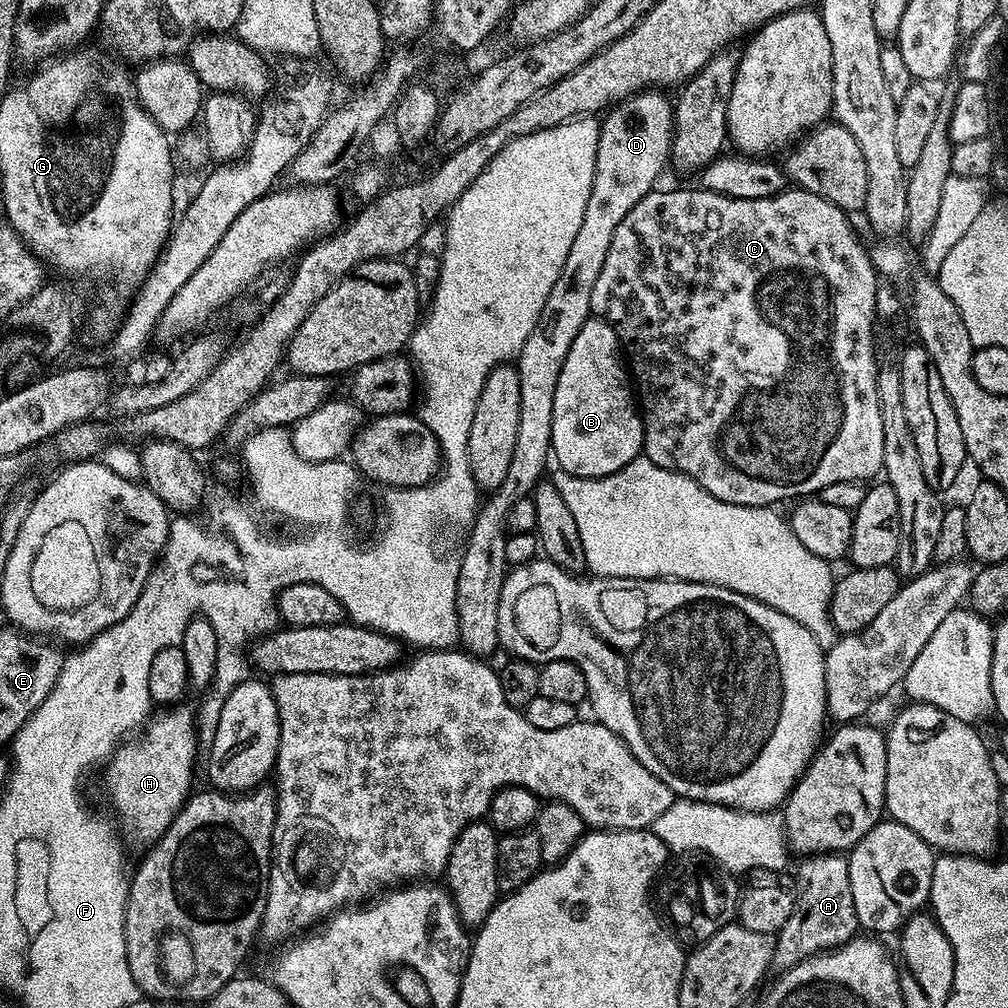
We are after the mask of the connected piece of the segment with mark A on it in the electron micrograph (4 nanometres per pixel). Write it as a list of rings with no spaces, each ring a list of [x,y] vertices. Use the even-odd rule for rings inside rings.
[[[839,852],[808,854],[794,871],[796,901],[790,918],[775,933],[776,949],[772,952],[772,968],[783,970],[819,952],[839,948],[857,935],[860,923],[854,910],[854,894],[850,894],[850,870],[847,855]]]

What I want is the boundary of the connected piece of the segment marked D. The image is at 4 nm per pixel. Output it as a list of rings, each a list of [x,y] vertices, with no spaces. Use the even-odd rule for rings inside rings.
[[[641,90],[633,95],[624,97],[623,100],[611,105],[603,113],[602,119],[599,121],[600,133],[598,134],[598,148],[597,148],[597,161],[594,162],[594,170],[596,173],[593,176],[593,188],[590,190],[589,202],[586,205],[586,210],[582,219],[582,226],[578,229],[578,234],[575,235],[574,242],[571,243],[570,252],[566,257],[566,262],[562,265],[562,272],[558,276],[558,280],[554,282],[553,289],[550,290],[549,297],[546,298],[546,304],[542,308],[541,317],[538,318],[537,325],[534,330],[530,331],[530,336],[526,338],[525,344],[522,346],[518,355],[518,371],[520,373],[520,409],[518,410],[518,438],[514,438],[514,454],[510,458],[510,466],[506,470],[506,478],[502,478],[502,486],[491,489],[487,493],[488,501],[481,503],[476,509],[476,518],[472,522],[472,527],[467,529],[466,539],[462,544],[462,551],[460,554],[460,569],[458,570],[458,594],[456,595],[456,609],[458,610],[458,624],[460,626],[460,639],[459,643],[471,655],[477,658],[488,658],[492,651],[497,651],[500,639],[498,638],[498,602],[502,598],[502,586],[504,585],[504,577],[510,571],[510,565],[506,558],[506,542],[508,541],[509,533],[506,531],[508,528],[508,515],[514,506],[514,502],[518,502],[518,498],[523,496],[531,496],[532,491],[536,489],[536,485],[540,483],[544,473],[544,467],[547,466],[548,460],[550,464],[550,453],[552,451],[552,427],[554,426],[554,398],[558,390],[558,374],[562,374],[562,362],[566,362],[566,354],[570,350],[570,342],[574,342],[574,338],[578,334],[578,330],[582,330],[582,326],[590,318],[592,312],[592,295],[594,294],[594,282],[598,282],[598,274],[602,270],[602,262],[606,262],[606,254],[610,250],[610,242],[614,238],[614,230],[618,230],[618,226],[622,222],[622,218],[626,218],[626,214],[635,206],[638,201],[657,187],[656,179],[660,176],[660,171],[664,168],[664,163],[669,163],[670,153],[672,150],[672,113],[674,111],[674,104],[671,99],[667,100],[663,96],[663,91],[660,90]]]

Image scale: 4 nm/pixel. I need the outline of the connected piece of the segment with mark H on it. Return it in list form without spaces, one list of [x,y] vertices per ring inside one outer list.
[[[180,702],[165,707],[160,713],[157,711],[143,725],[142,731],[125,740],[103,765],[108,800],[120,815],[122,828],[124,823],[123,831],[128,831],[136,840],[159,840],[193,795],[192,779],[196,776],[198,751],[197,713],[186,705]]]

